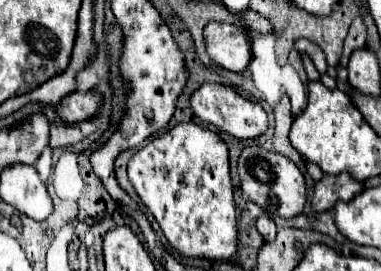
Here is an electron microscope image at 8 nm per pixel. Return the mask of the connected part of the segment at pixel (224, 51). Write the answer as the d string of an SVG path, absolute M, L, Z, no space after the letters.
M210 22L204 28L204 46L210 60L226 70L242 72L250 62L248 36L234 24Z

